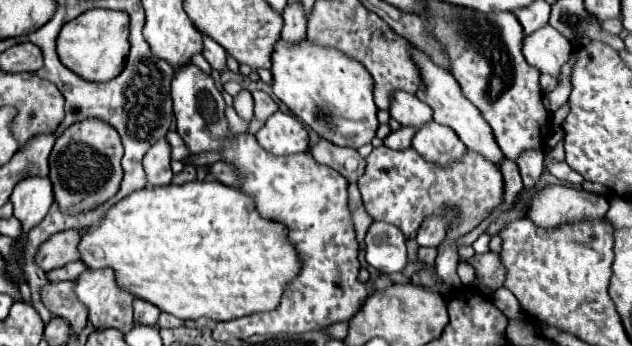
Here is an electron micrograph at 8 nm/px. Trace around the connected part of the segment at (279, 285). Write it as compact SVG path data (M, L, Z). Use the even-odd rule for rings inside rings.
M192 181L134 191L116 203L98 225L84 231L78 249L80 259L90 269L112 267L118 285L132 295L154 303L178 319L194 321L200 317L232 321L244 315L272 311L280 305L286 285L302 267L296 249L288 243L288 229L282 223L260 217L250 195L220 181Z

